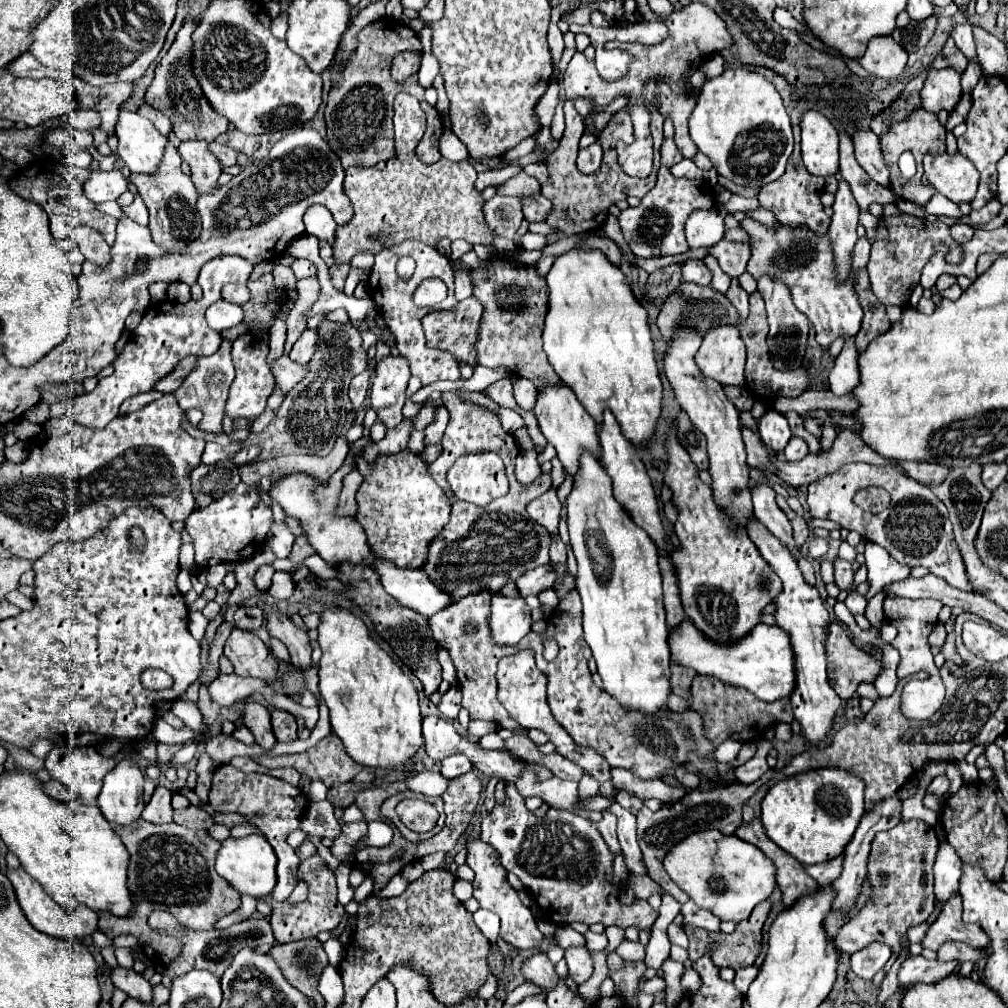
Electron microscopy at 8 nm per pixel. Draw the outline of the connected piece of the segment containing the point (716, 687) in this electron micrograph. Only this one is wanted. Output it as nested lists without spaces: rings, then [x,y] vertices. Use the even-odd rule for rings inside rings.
[[[698,674],[692,682],[692,708],[702,714],[706,734],[714,742],[714,746],[722,744],[726,738],[732,738],[738,742],[748,742],[756,736],[762,736],[764,730],[768,728],[768,724],[776,724],[778,720],[790,724],[794,718],[792,708],[790,708],[790,698],[782,698],[772,704],[766,704],[744,688],[730,686],[718,678],[702,676],[702,674]]]

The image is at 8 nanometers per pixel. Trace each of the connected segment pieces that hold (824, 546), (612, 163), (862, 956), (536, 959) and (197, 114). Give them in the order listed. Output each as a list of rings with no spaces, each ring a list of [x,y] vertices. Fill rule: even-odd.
[[[812,538],[808,542],[808,550],[812,558],[822,558],[828,552],[828,540],[826,538]]]
[[[568,100],[564,104],[564,114],[566,114],[566,130],[564,130],[564,136],[560,140],[558,150],[548,156],[548,180],[542,184],[542,196],[546,196],[552,202],[552,212],[546,218],[546,222],[560,230],[558,234],[550,236],[550,242],[556,242],[558,238],[564,238],[564,236],[574,236],[574,234],[596,230],[598,226],[604,226],[604,220],[608,216],[608,208],[616,200],[626,200],[628,196],[642,198],[648,190],[652,190],[654,184],[656,184],[656,172],[660,168],[660,144],[664,140],[664,136],[662,136],[664,116],[656,110],[654,116],[652,116],[652,122],[650,122],[650,130],[652,130],[652,138],[654,138],[654,170],[648,178],[630,178],[630,176],[622,174],[622,170],[618,170],[618,160],[616,160],[614,146],[604,148],[602,166],[594,174],[586,176],[586,174],[578,172],[578,168],[576,168],[584,119],[580,118],[578,112],[574,110],[572,100]]]
[[[874,942],[866,950],[860,950],[858,954],[850,956],[850,970],[862,980],[872,980],[888,960],[890,960],[890,948],[882,946],[880,942]]]
[[[534,954],[530,956],[524,964],[522,964],[522,976],[530,982],[534,982],[536,986],[540,986],[544,992],[548,992],[550,988],[556,986],[556,982],[560,980],[554,964],[548,960],[546,954]]]
[[[186,18],[186,24],[178,32],[174,44],[166,52],[166,56],[156,66],[156,76],[152,86],[146,92],[146,104],[166,114],[172,122],[172,130],[178,136],[178,140],[206,140],[214,142],[220,134],[228,132],[228,122],[220,114],[214,114],[210,110],[210,104],[206,102],[194,74],[190,74],[190,32],[194,32],[192,18]]]

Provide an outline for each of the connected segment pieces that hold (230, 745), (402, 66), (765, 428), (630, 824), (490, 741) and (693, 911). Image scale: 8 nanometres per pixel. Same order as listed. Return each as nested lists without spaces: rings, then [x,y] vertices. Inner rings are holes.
[[[206,736],[206,750],[212,756],[214,766],[222,766],[228,764],[230,758],[234,756],[262,756],[266,754],[258,744],[254,746],[246,746],[242,742],[238,742],[234,736]]]
[[[398,54],[392,64],[392,74],[396,80],[404,80],[410,74],[418,72],[420,68],[420,54]]]
[[[768,410],[760,422],[758,422],[758,434],[762,438],[762,442],[772,448],[776,454],[778,452],[784,452],[792,432],[790,432],[790,426],[788,426],[788,420],[776,412],[776,410]]]
[[[612,804],[610,812],[618,816],[618,840],[626,854],[626,866],[632,874],[646,874],[640,864],[640,848],[636,842],[636,816],[624,810],[620,804]]]
[[[498,732],[486,734],[486,736],[480,740],[480,746],[482,746],[482,748],[498,748],[498,750],[506,750],[504,740],[498,736]]]
[[[688,900],[684,906],[682,906],[682,914],[684,914],[684,924],[688,926],[698,926],[698,928],[704,928],[708,932],[718,932],[718,924],[720,920],[710,912],[710,910],[704,910],[700,906],[696,906],[692,900]]]

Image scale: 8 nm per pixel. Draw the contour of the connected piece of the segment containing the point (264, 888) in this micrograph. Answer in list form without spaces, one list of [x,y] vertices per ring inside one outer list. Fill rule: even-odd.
[[[250,834],[244,838],[228,838],[222,842],[222,848],[216,856],[216,872],[234,886],[240,894],[248,894],[252,898],[262,898],[272,892],[276,886],[276,854],[272,846],[260,834]]]

